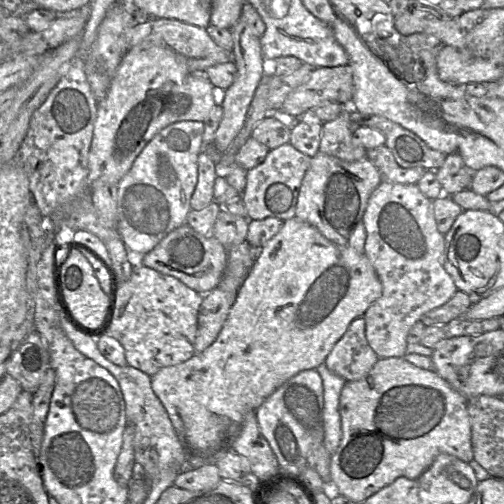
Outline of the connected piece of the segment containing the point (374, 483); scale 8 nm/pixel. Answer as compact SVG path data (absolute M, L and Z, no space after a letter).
M404 357L379 358L365 377L357 381L346 381L341 390L339 402L342 437L335 453L331 455L330 464L331 482L335 485L338 493L356 503L361 503L384 487L393 483L399 477L408 479L418 478L430 467L434 459L441 453L453 455L467 463L471 462L474 457L467 402L468 398L451 387L433 369L427 370L417 367L404 359Z

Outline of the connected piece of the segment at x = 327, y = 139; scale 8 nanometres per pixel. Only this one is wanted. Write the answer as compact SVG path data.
M350 106L343 110L332 121L322 124L319 151L347 162L367 159L366 149L352 143L355 126L350 120Z

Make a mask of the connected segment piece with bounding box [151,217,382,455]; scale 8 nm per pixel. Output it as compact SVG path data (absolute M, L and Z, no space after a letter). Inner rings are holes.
M296 217L284 221L278 233L259 249L256 260L240 286L236 300L216 340L203 352L195 353L187 361L161 368L156 374L151 376L152 389L165 407L172 425L184 446L190 453L195 455L196 450L216 445L225 439L229 443L229 449L231 449L233 441L242 430L246 414L250 411L256 411L271 394L299 372L316 369L320 364L324 363L328 354L344 335L351 322L363 317L366 310L381 297L381 294L382 284L364 253L358 253L348 245L339 246L329 241L315 227Z

